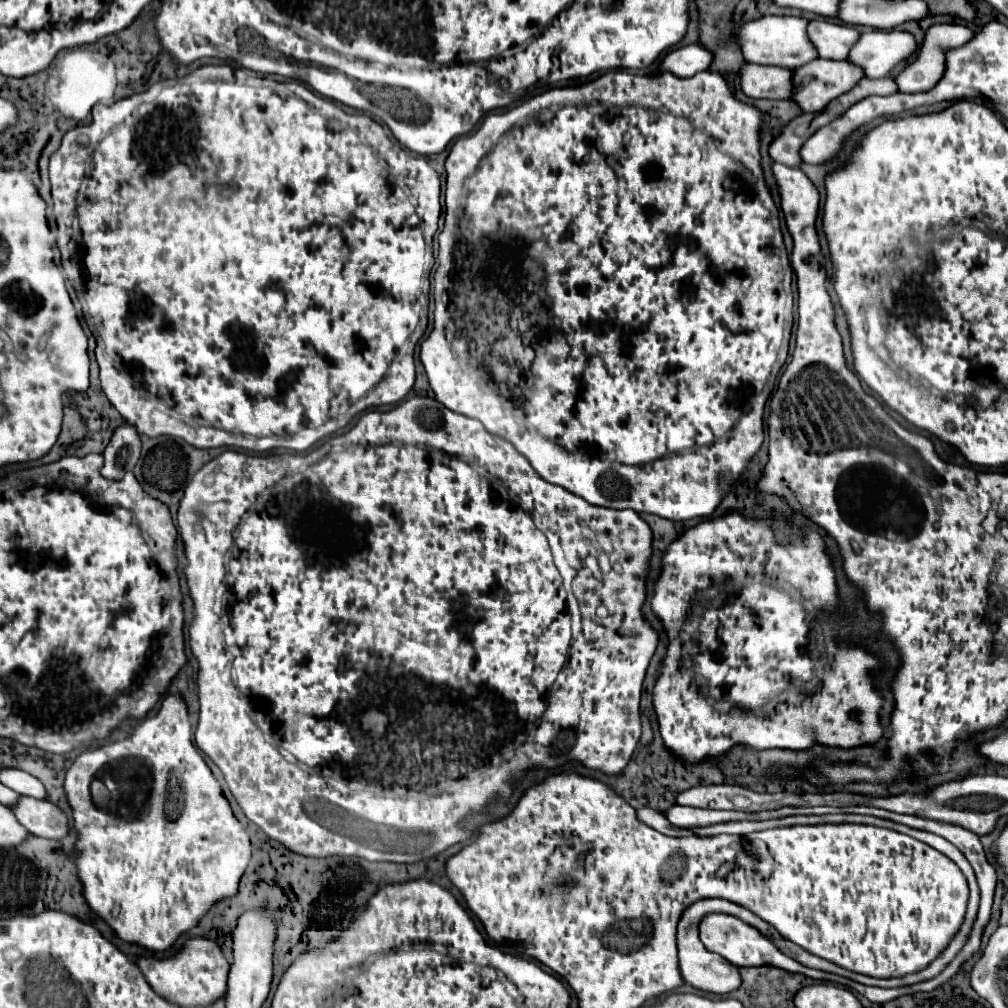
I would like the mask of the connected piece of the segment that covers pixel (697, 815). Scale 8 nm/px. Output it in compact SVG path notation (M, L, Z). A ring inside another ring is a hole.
M675 804L673 808L665 810L663 816L673 824L673 826L685 826L685 828L695 828L695 826L709 826L709 824L719 824L727 820L769 820L769 818L783 818L789 814L797 814L797 808L779 808L779 810L769 810L769 812L727 812L727 810L703 810L703 808L691 808L691 806L679 806Z

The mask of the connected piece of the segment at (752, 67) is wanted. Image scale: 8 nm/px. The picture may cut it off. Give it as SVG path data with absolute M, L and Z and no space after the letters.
M743 64L739 78L741 90L749 98L791 98L791 70L787 68L759 68L757 64Z

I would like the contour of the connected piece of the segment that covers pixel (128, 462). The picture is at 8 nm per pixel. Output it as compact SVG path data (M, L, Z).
M129 424L119 426L103 452L105 458L105 464L101 468L103 478L121 480L125 472L133 470L139 456L141 456L141 438L135 436L135 428L131 428Z

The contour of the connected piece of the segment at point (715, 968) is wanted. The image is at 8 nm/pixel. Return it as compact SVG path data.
M687 906L679 918L677 924L677 952L679 952L679 972L685 984L691 984L697 990L705 990L705 992L713 992L713 994L729 994L735 988L739 988L739 972L737 966L727 964L727 960L723 960L721 956L715 956L713 952L705 950L705 946L699 942L699 920L709 914L709 912L719 912L719 910L735 910L735 914L739 914L739 906Z

